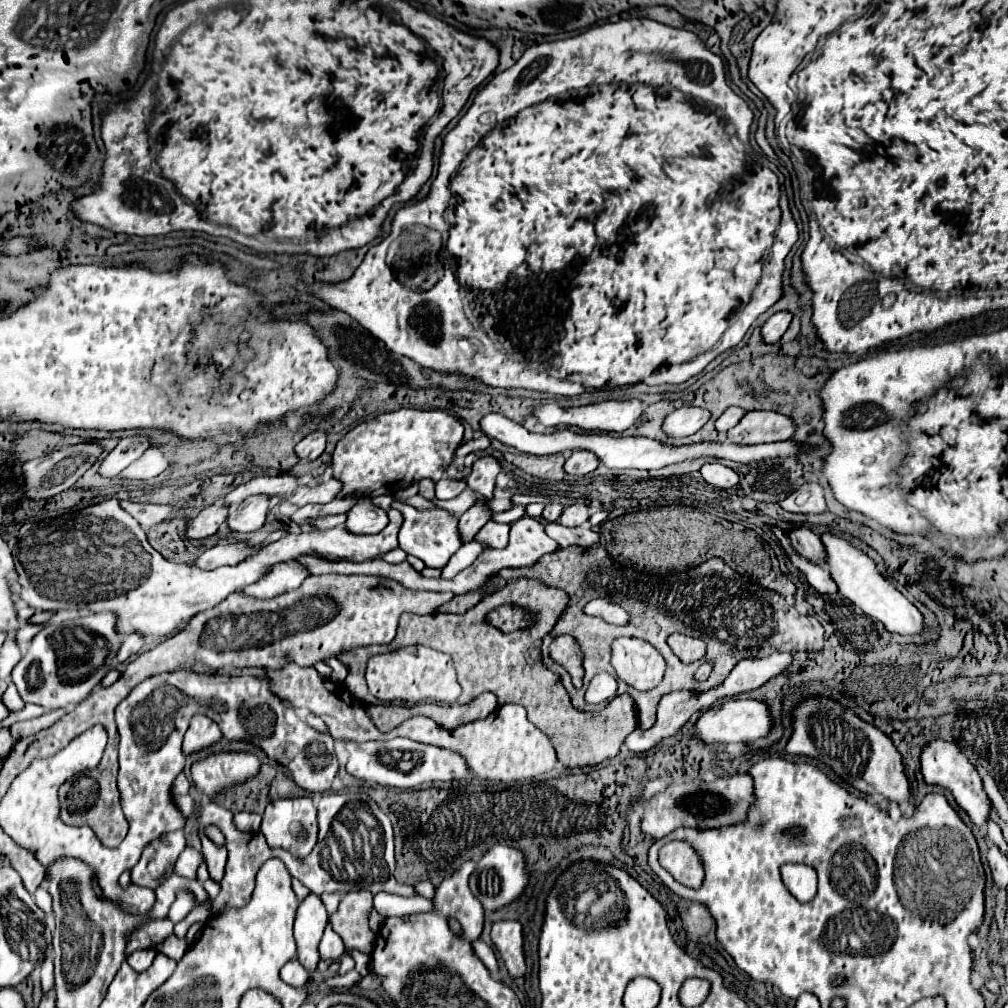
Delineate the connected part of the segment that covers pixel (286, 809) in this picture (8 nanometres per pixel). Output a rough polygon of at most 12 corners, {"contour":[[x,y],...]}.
{"contour":[[311,797],[267,805],[261,833],[269,847],[305,859],[317,843]]}

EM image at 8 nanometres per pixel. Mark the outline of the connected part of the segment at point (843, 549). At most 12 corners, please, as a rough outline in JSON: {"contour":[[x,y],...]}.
{"contour":[[819,533],[841,597],[891,633],[923,617],[861,549]]}

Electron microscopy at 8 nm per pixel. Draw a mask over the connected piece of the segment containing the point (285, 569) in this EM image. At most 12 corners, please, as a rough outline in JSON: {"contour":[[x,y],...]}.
{"contour":[[297,561],[273,565],[245,593],[257,599],[297,589],[309,571]]}

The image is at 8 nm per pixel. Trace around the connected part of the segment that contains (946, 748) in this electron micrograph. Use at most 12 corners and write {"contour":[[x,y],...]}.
{"contour":[[931,739],[919,761],[925,783],[953,793],[983,827],[991,801],[955,741]]}

